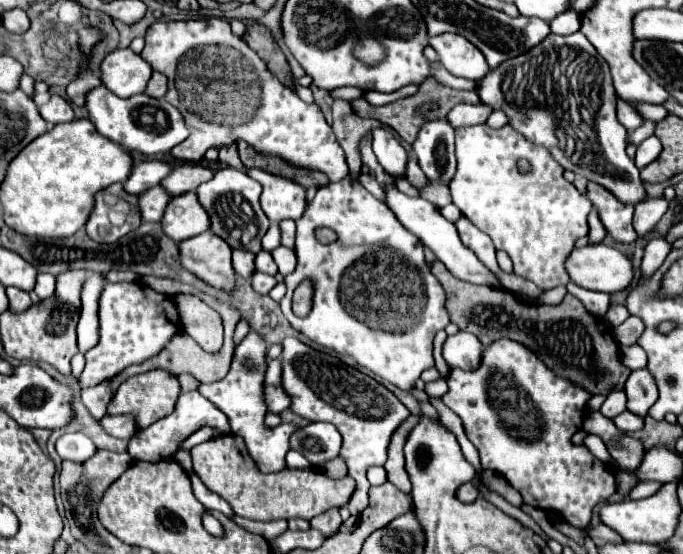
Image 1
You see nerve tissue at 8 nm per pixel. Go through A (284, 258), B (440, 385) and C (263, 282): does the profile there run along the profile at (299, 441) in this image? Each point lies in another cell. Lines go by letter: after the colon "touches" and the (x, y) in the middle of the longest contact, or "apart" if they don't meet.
A: apart
B: apart
C: apart

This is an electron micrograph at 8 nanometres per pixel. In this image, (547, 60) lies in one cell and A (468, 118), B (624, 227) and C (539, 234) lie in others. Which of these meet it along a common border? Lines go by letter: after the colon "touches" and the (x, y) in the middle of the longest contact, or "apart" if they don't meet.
A: touches (487, 103)
B: touches (611, 193)
C: touches (537, 143)

